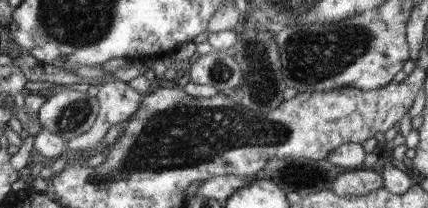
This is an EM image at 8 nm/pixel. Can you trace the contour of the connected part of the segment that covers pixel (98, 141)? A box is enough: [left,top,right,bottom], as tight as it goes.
[67,80,141,155]

